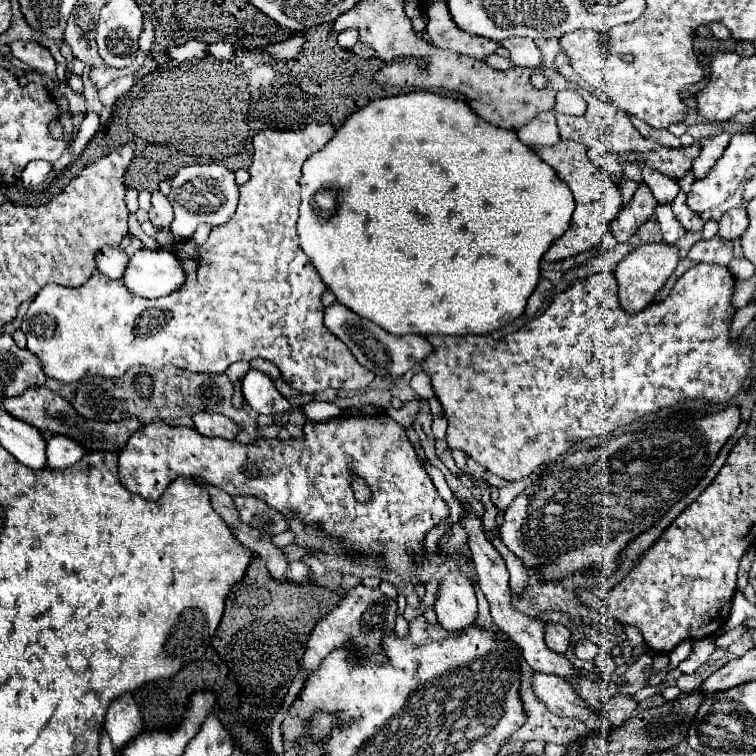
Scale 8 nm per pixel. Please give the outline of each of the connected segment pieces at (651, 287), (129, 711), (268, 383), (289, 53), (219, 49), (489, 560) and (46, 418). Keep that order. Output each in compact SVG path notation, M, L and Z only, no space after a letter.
M644 244L640 248L636 248L634 252L630 252L616 266L616 272L614 272L616 274L616 280L618 280L620 306L628 314L636 314L636 312L644 310L648 304L652 304L654 302L654 296L662 290L662 286L666 284L666 280L674 272L678 260L680 260L678 248L674 248L670 244Z
M124 694L124 698L116 698L108 706L108 712L104 716L104 728L114 742L114 750L124 748L130 740L134 740L144 730L132 694Z
M250 370L242 378L242 394L244 400L258 414L278 414L290 410L288 400L276 390L274 382L260 370Z
M292 36L280 44L274 44L274 46L268 46L266 52L272 54L274 58L296 58L302 50L302 44L304 44L304 38L302 36Z
M218 42L218 44L206 44L204 50L206 50L206 54L210 54L214 58L230 58L234 54L234 48L230 44L222 44L222 42Z
M466 504L464 506L464 514L462 514L462 524L466 528L466 534L468 534L468 546L472 550L472 558L474 558L474 568L476 568L476 574L478 574L478 586L482 588L482 592L486 594L486 600L490 604L490 612L492 612L492 620L494 624L508 636L512 638L512 642L516 646L522 648L524 652L524 660L528 662L528 666L534 670L534 672L542 672L542 674L554 674L554 676L560 676L564 680L572 680L572 678L578 678L580 672L576 670L576 666L562 654L556 654L552 652L546 642L544 642L544 622L538 620L538 618L532 618L520 610L516 610L512 606L512 600L510 600L510 588L508 588L508 570L506 570L506 564L502 560L502 556L496 552L496 548L490 544L490 540L484 536L482 532L482 522L478 520L478 514L468 508Z
M28 388L24 390L24 394L16 396L16 398L6 398L4 400L4 408L18 420L24 420L28 424L32 424L34 428L38 428L42 434L50 432L50 434L62 434L68 436L72 440L76 440L80 446L84 446L88 452L120 452L128 438L140 430L140 426L144 426L144 422L140 418L126 418L120 422L96 422L96 420L88 420L84 416L80 416L68 400L64 400L60 394L48 390L48 388Z

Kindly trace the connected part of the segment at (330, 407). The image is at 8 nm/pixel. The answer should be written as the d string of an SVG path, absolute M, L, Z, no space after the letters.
M310 402L304 406L304 414L312 422L324 422L324 420L340 416L340 408L334 406L332 402Z

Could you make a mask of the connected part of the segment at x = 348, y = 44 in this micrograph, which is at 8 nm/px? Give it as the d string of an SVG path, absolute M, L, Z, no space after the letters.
M348 28L348 30L344 30L344 32L340 32L338 34L338 46L340 48L352 48L354 44L358 42L358 30L356 28Z

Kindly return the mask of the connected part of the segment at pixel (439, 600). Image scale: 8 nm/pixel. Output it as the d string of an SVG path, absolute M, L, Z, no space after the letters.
M458 570L444 574L438 586L434 610L438 622L446 630L463 630L476 622L478 608L472 580Z

